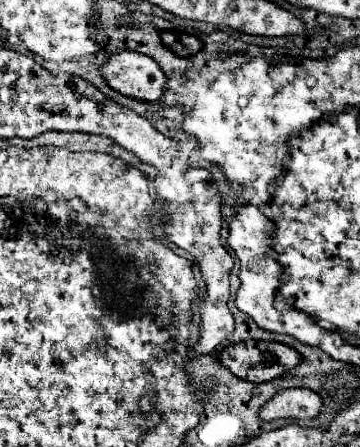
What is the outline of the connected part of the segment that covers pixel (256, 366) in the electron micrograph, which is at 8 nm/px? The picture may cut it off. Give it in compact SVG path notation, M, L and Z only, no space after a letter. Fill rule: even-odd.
M245 340L229 344L221 356L221 364L235 376L251 382L267 382L283 376L301 362L301 354L279 342Z

